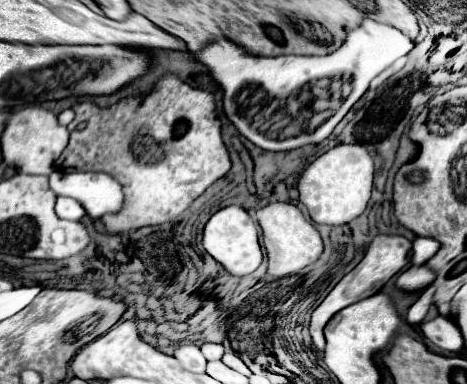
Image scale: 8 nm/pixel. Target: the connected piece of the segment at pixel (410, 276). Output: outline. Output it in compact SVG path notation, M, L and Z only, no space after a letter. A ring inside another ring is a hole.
M409 266L399 278L397 286L403 290L423 290L435 280L435 272L427 266Z

